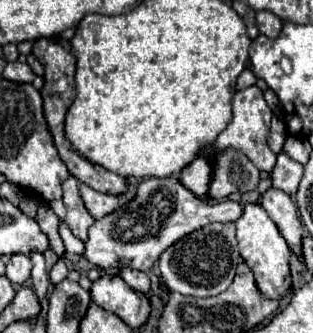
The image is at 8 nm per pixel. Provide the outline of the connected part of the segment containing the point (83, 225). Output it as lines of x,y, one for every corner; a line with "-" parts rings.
69,175
69,179
63,181
63,203
67,207
67,217
65,223
69,225
69,229
73,231
73,235
81,241
87,239
87,229
93,225
93,217
89,215
89,211
83,205
83,199
79,195
79,187
77,187
77,179
73,175

